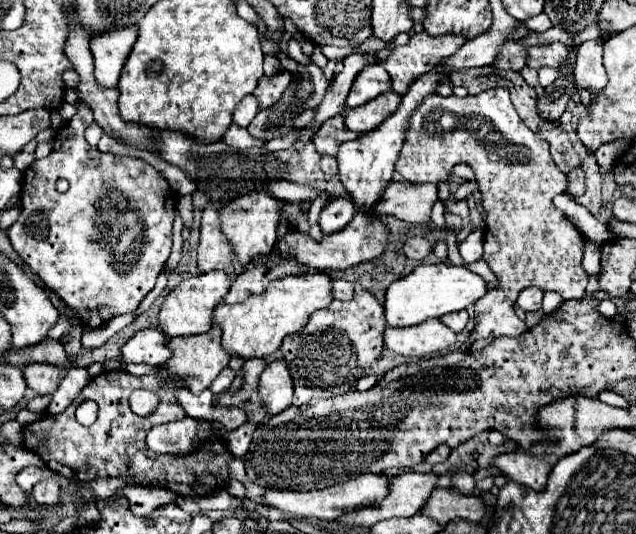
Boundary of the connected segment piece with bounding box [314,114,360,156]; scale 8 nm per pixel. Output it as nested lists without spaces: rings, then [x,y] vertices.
[[[338,114],[330,120],[326,120],[326,124],[320,128],[320,132],[314,136],[314,146],[318,150],[320,156],[336,156],[338,154],[338,146],[342,142],[348,142],[348,140],[356,140],[360,134],[352,132],[346,128],[344,124],[344,116]]]

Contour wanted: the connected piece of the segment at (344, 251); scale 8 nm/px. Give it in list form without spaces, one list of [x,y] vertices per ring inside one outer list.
[[[358,212],[346,224],[346,228],[342,228],[340,232],[334,232],[334,234],[324,234],[320,238],[320,242],[312,240],[308,234],[302,234],[298,230],[288,232],[284,238],[278,238],[272,252],[276,252],[280,258],[294,258],[302,266],[324,272],[324,270],[346,270],[350,266],[358,266],[362,262],[374,260],[376,256],[380,256],[386,250],[386,242],[388,242],[388,230],[378,220],[378,216]]]

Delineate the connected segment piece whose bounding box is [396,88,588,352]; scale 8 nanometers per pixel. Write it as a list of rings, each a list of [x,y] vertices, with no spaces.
[[[504,88],[486,90],[476,96],[440,96],[430,94],[422,100],[422,104],[408,118],[406,140],[402,152],[396,160],[396,172],[402,174],[406,182],[424,184],[424,182],[440,182],[446,180],[450,170],[456,164],[468,164],[474,170],[474,182],[482,194],[482,206],[486,210],[486,232],[484,232],[484,260],[490,270],[498,278],[498,288],[490,288],[488,294],[474,304],[476,310],[476,326],[470,336],[462,342],[460,350],[468,352],[476,340],[482,338],[498,338],[498,336],[520,336],[526,330],[524,322],[516,322],[514,304],[518,294],[526,286],[540,286],[544,290],[558,292],[564,300],[580,300],[584,298],[588,274],[582,270],[582,250],[584,236],[576,230],[576,226],[552,204],[552,198],[560,192],[566,192],[566,176],[554,164],[546,140],[538,140],[530,128],[516,114],[510,96]]]

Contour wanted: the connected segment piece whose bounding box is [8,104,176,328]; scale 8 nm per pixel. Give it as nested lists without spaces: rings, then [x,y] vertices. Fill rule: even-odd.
[[[78,104],[78,114],[56,132],[52,154],[42,160],[36,160],[24,172],[20,198],[22,214],[8,228],[8,238],[22,262],[26,262],[38,274],[44,286],[50,288],[72,312],[76,312],[82,324],[98,328],[120,314],[134,312],[142,298],[154,288],[156,278],[170,256],[176,200],[172,198],[168,182],[162,180],[162,174],[156,172],[144,160],[116,156],[110,152],[96,152],[102,166],[86,168],[84,160],[90,156],[92,150],[84,140],[84,130],[90,124],[90,108]],[[62,176],[66,176],[66,180],[70,182],[70,188],[64,194],[56,190],[56,180]]]

